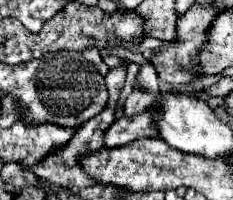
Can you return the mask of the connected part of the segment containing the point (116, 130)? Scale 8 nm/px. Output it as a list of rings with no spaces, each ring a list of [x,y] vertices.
[[[146,110],[144,114],[136,118],[118,118],[108,130],[104,130],[104,146],[124,146],[128,142],[134,142],[136,138],[150,138],[158,136],[158,130],[154,126],[154,114]]]

